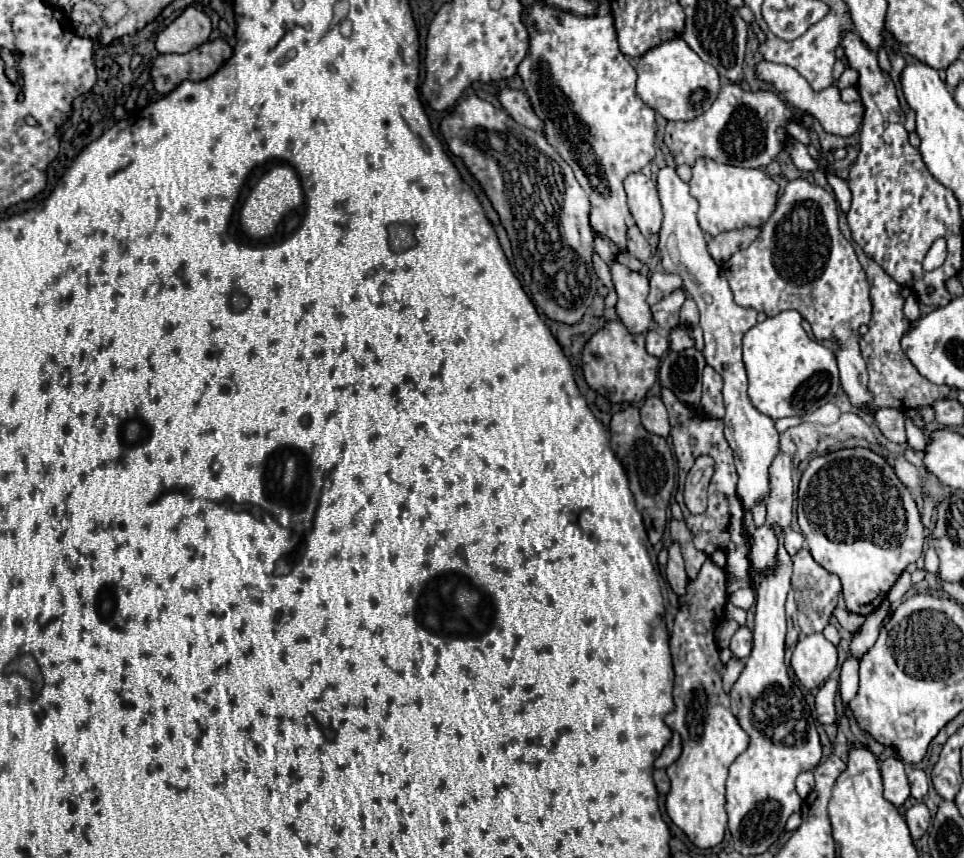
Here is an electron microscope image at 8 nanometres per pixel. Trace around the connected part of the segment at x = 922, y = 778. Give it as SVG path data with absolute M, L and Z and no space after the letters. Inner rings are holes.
M913 768L909 772L909 784L911 784L911 796L915 800L923 800L923 796L927 794L929 790L929 780L927 780L927 774L921 770L921 768Z

